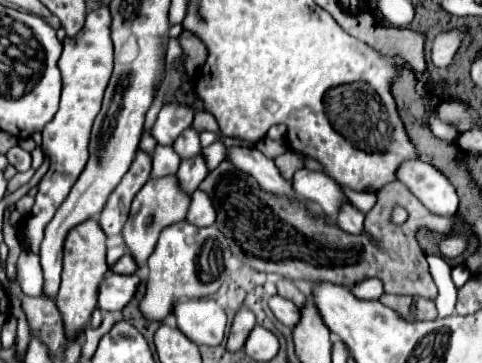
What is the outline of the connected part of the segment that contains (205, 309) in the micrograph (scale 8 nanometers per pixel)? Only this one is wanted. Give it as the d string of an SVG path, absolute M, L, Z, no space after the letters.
M214 298L182 300L174 308L178 328L196 344L216 346L224 338L226 314Z

